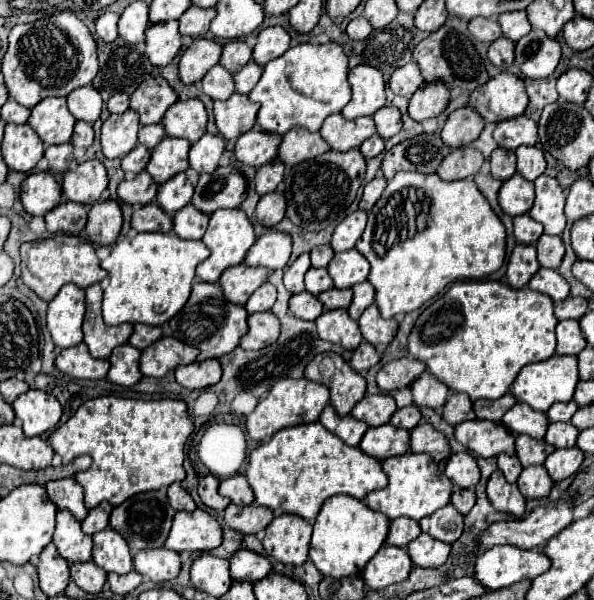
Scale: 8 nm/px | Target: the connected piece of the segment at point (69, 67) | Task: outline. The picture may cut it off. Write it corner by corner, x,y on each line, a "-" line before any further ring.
59,12
51,18
37,20
33,24
19,24
9,34
9,50
3,58
3,76
9,98
23,104
25,108
33,108
47,96
67,96
75,88
87,86
97,74
97,46
85,24
71,12

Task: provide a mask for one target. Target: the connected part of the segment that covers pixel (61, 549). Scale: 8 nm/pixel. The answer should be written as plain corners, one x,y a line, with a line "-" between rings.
67,510
57,512
57,526
53,534
53,544
57,546
57,552
67,562
87,562
91,560
91,536
81,532
79,520

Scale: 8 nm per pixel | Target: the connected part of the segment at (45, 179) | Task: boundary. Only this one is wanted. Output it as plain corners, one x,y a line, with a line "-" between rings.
49,172
29,174
21,184
21,202
27,214
45,216
61,202
61,186

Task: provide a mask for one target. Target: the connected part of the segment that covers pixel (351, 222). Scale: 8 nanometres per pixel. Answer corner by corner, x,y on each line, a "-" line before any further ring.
357,210
353,214
349,214
333,232
333,238
331,238
331,248
335,252
345,252
345,250
351,250
355,246
355,242
359,240
359,236
363,234
365,230
365,224
367,224
367,214

